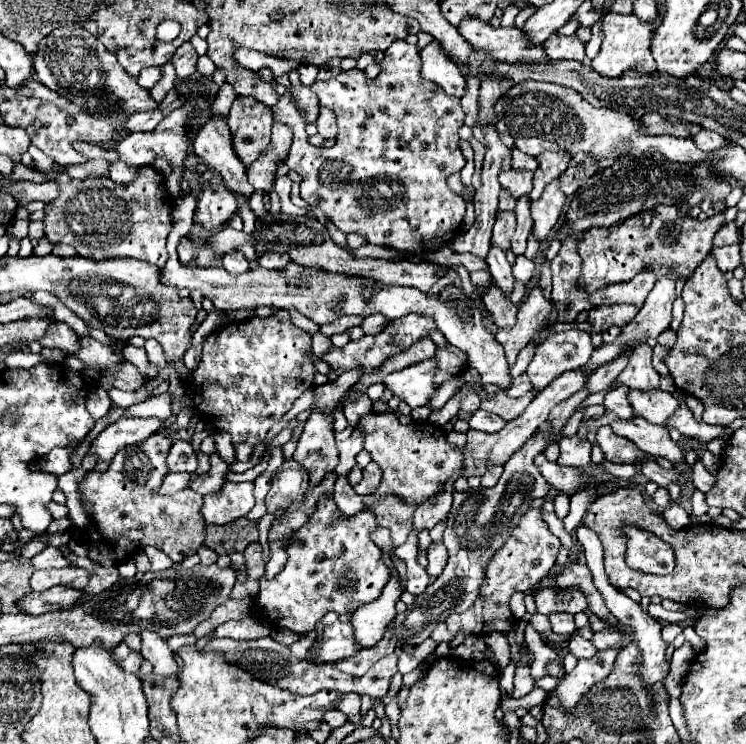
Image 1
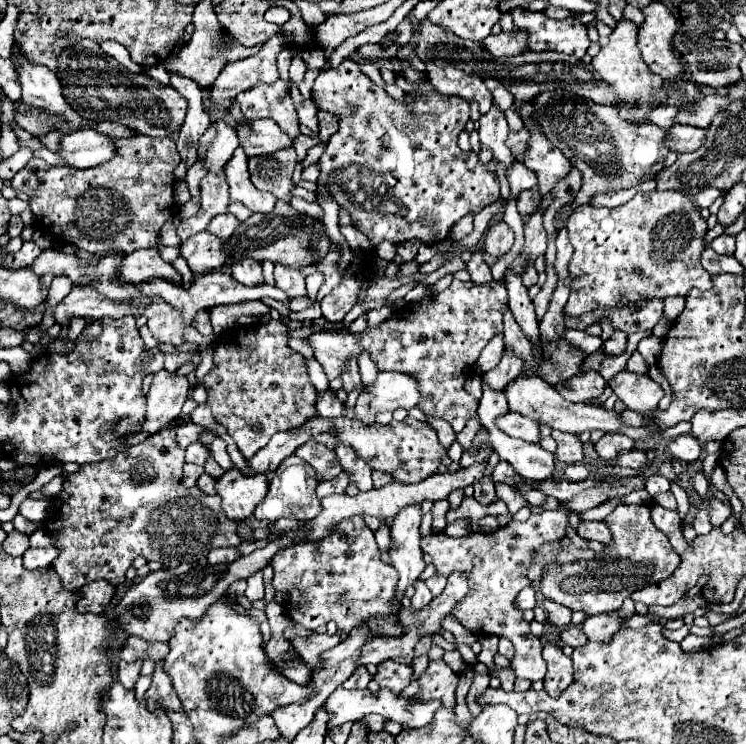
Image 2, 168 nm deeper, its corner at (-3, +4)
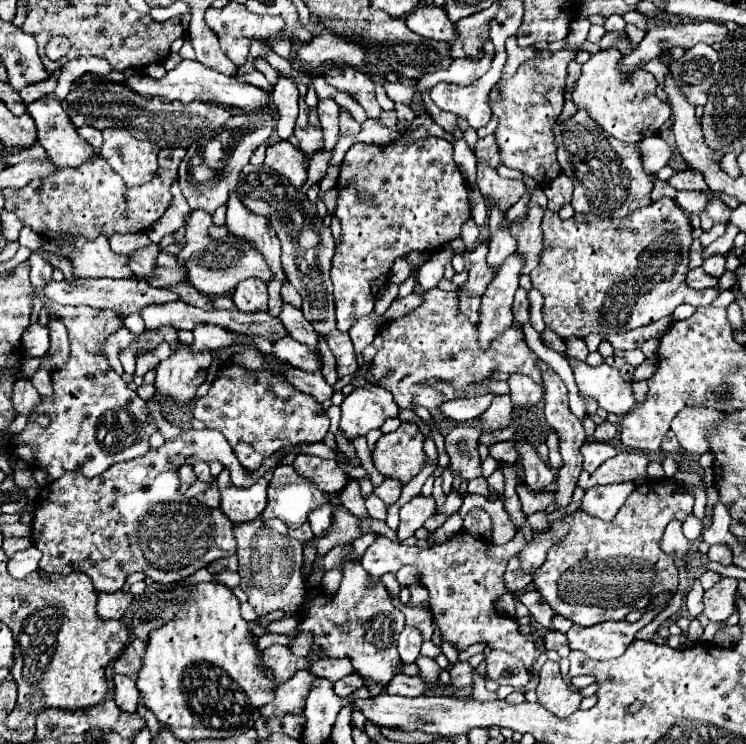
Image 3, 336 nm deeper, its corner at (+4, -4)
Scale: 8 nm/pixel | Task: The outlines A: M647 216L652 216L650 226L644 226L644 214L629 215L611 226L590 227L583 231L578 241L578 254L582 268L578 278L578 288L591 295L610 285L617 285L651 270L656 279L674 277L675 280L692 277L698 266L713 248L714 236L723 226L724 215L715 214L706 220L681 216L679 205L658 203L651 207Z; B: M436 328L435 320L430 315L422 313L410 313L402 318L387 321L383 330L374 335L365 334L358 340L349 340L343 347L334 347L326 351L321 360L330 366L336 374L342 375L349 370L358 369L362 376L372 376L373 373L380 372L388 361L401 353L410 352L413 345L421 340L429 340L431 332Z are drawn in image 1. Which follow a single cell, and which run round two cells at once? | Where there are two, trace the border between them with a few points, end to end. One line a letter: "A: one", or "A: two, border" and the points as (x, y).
A: one
B: one

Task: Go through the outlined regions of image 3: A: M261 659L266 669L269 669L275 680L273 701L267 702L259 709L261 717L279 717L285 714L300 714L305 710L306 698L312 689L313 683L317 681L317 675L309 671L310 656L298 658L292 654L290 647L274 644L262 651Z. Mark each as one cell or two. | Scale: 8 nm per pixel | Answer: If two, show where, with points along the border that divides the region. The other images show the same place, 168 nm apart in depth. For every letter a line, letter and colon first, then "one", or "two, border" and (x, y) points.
A: two, border (308, 669), (298, 669), (284, 681), (276, 684)

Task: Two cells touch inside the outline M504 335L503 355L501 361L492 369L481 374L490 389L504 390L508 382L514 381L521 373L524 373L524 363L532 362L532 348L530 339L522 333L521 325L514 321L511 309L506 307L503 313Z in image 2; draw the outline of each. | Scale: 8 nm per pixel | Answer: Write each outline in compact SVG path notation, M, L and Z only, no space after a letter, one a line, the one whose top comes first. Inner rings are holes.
M506 307L503 313L503 324L504 344L509 346L514 353L518 354L518 357L522 358L522 362L532 362L534 359L532 357L530 339L526 338L525 334L522 333L521 325L514 321L509 307Z
M505 345L502 354L501 361L492 370L481 374L482 380L490 385L490 389L504 390L508 382L514 381L525 372L522 358L518 357L509 346Z

